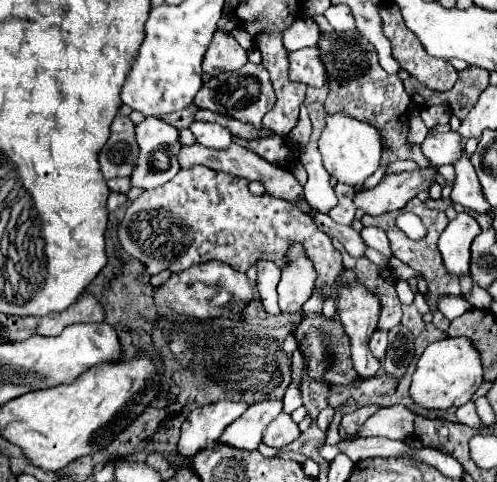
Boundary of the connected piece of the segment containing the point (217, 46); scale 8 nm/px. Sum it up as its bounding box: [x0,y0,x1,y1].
[203,31,247,75]

